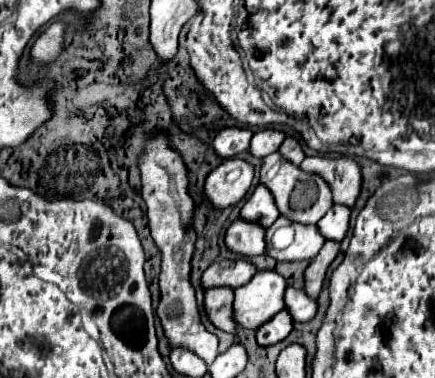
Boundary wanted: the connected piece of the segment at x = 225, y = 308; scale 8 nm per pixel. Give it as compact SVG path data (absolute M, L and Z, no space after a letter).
M211 288L205 292L203 308L209 318L209 322L223 330L223 332L235 332L237 324L231 320L231 288Z

